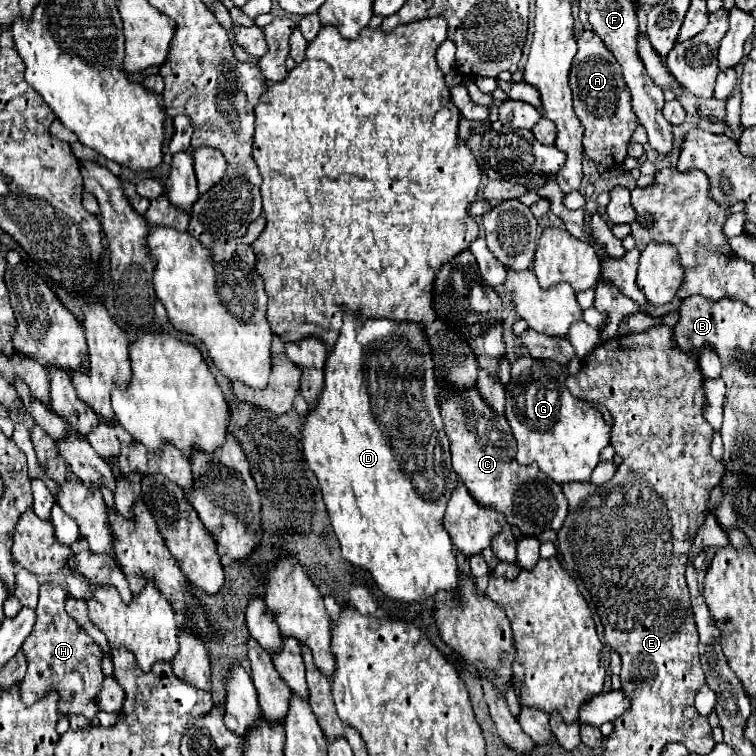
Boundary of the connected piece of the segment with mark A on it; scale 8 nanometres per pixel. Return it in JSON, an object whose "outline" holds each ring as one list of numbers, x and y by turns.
{"outline":[[580,30,576,42,578,52,570,68,570,88,574,94,574,112,586,128,584,154,594,166,614,170,624,164,630,136,638,126,638,118,632,112,632,96,622,78,620,64,594,32]]}

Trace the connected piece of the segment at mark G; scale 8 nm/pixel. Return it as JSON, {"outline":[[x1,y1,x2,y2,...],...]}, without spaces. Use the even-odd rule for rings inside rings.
{"outline":[[524,356,512,366,512,380,506,388,506,420,518,442,518,464,538,464,540,470,560,486,566,482,590,482,592,470,600,462,600,452,610,444,610,424,606,424,600,412,590,408,588,402,574,398,564,380,566,372,562,364]]}

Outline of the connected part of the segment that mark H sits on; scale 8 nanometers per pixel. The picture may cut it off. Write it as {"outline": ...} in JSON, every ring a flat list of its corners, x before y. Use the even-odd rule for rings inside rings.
{"outline":[[42,584,36,606,36,624,22,644,22,652,28,660,28,672,20,682,20,698,26,706,32,706,36,700,44,698,46,692,56,690,60,694,60,714,74,716,80,714,92,720,100,708,96,696,102,688,102,650,100,646,80,630,80,626,66,614,64,602,68,594,62,586]]}

